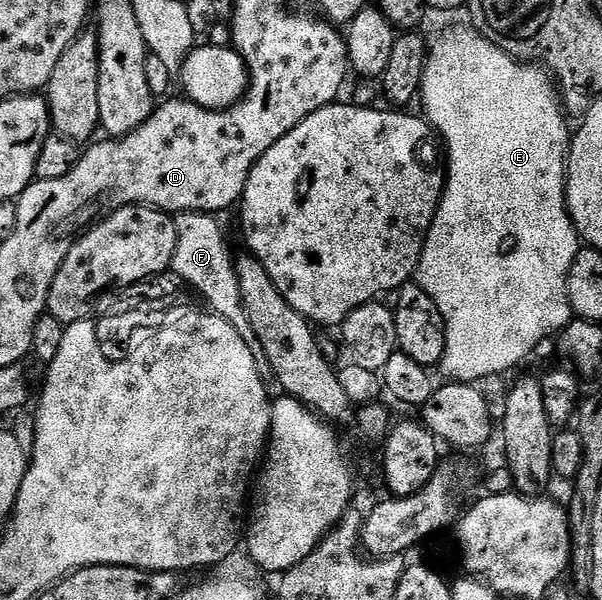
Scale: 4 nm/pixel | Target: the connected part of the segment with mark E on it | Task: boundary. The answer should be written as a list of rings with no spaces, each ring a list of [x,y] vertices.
[[[465,26],[460,28],[457,32],[448,32],[441,38],[437,44],[431,45],[428,54],[428,65],[424,68],[424,86],[422,89],[422,104],[424,100],[424,109],[422,109],[423,115],[426,117],[429,124],[432,125],[437,137],[442,141],[443,147],[446,149],[446,156],[448,152],[448,164],[446,160],[446,179],[444,182],[444,193],[440,199],[440,205],[436,211],[436,217],[434,222],[430,226],[428,231],[428,237],[424,243],[424,249],[422,250],[422,258],[420,264],[416,268],[416,275],[414,277],[415,283],[420,285],[422,290],[426,290],[426,294],[430,294],[430,298],[434,298],[434,302],[438,306],[438,310],[442,314],[444,319],[444,325],[446,326],[446,350],[444,351],[444,359],[442,361],[442,369],[449,381],[459,382],[462,384],[471,384],[473,382],[481,382],[480,380],[488,380],[491,376],[500,376],[503,372],[508,372],[511,368],[516,368],[536,347],[539,346],[543,340],[548,340],[555,337],[557,334],[564,331],[574,319],[574,313],[570,302],[568,301],[568,275],[570,274],[570,266],[574,262],[574,258],[580,253],[582,247],[582,241],[580,235],[576,232],[575,226],[572,224],[572,219],[568,213],[568,199],[566,198],[566,186],[568,185],[568,145],[570,143],[570,128],[568,132],[568,124],[564,121],[564,112],[560,109],[560,96],[557,85],[554,83],[553,77],[549,75],[547,71],[538,70],[537,65],[532,62],[521,62],[515,60],[513,56],[508,56],[498,46],[494,46],[486,37],[480,35],[479,32],[473,30],[471,27]]]

